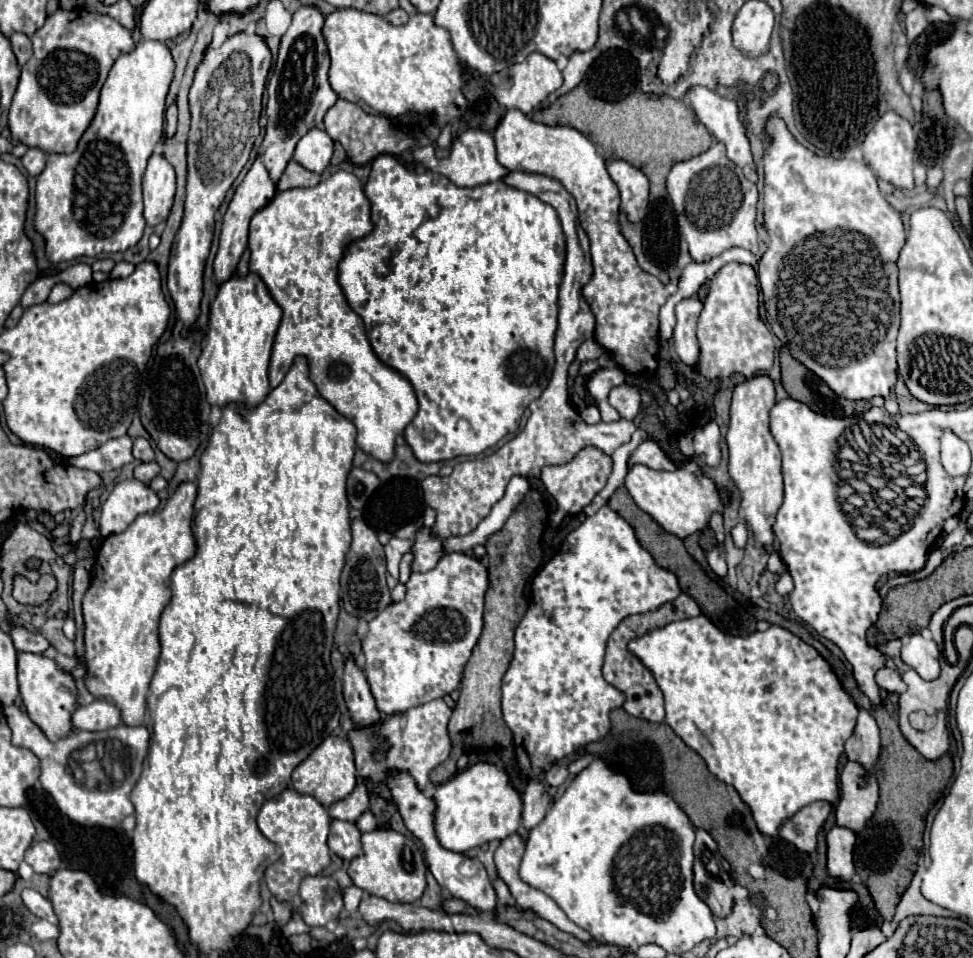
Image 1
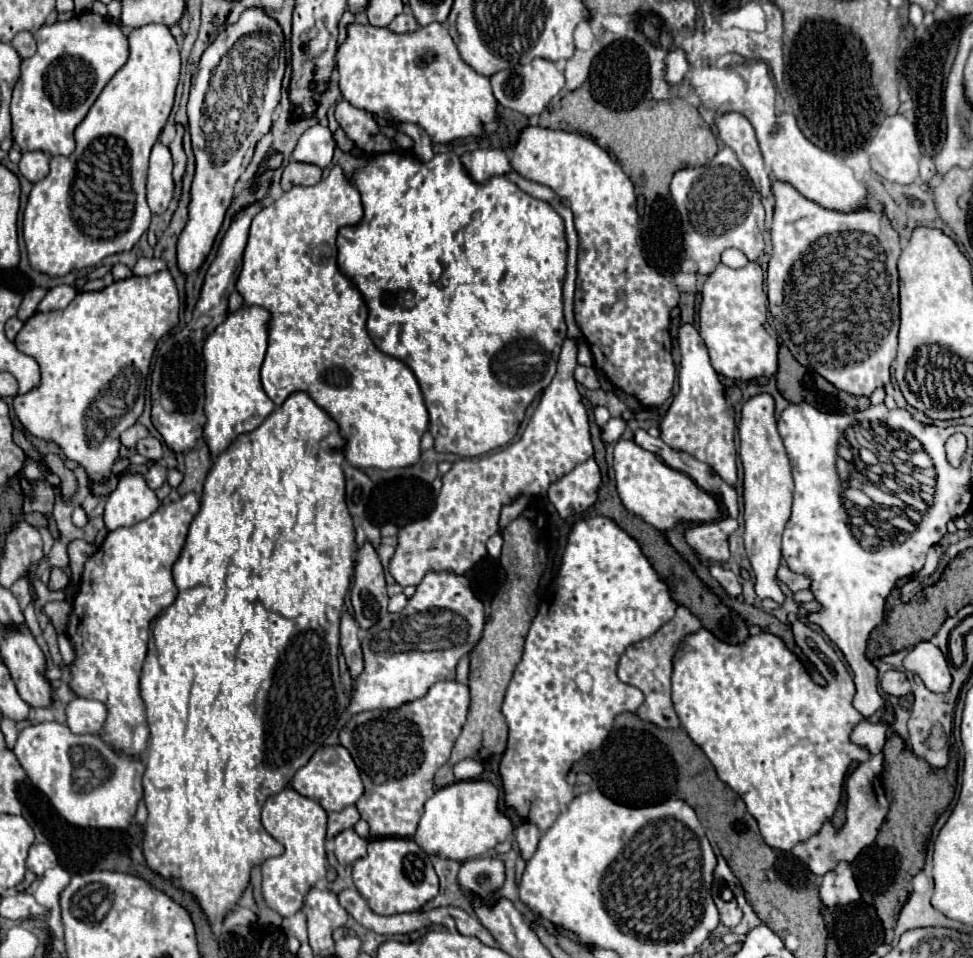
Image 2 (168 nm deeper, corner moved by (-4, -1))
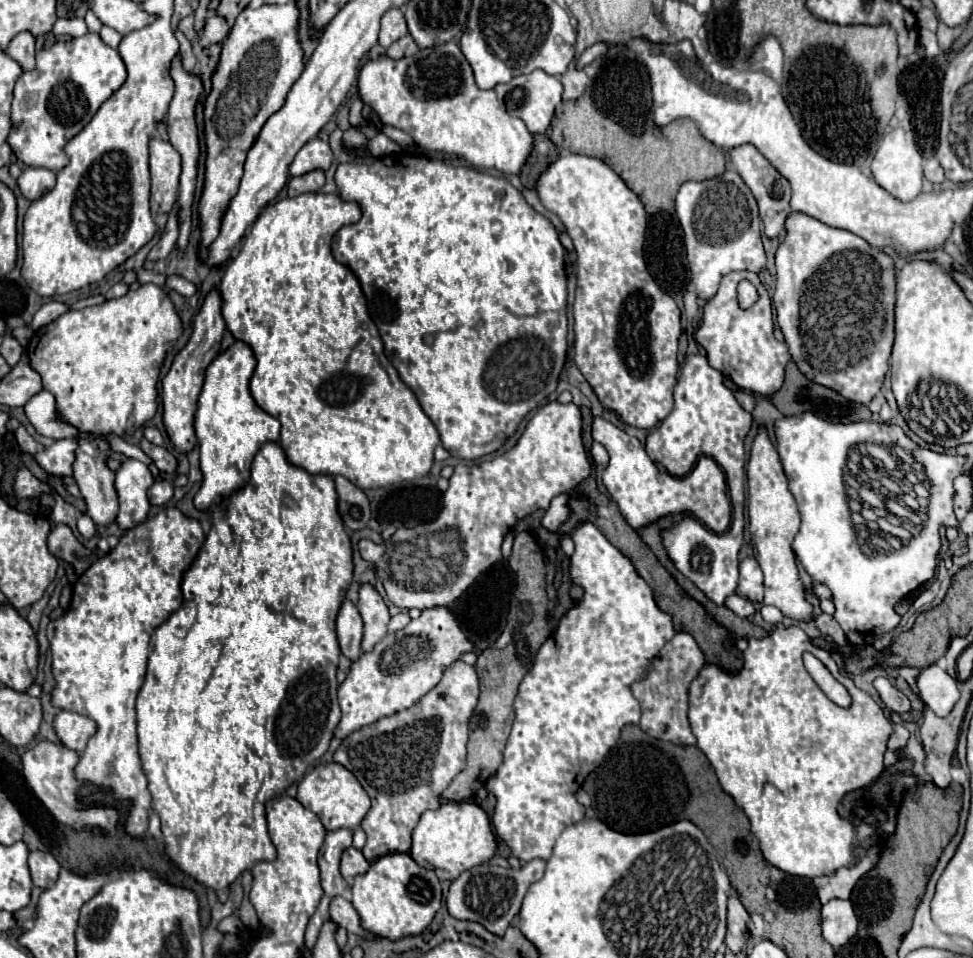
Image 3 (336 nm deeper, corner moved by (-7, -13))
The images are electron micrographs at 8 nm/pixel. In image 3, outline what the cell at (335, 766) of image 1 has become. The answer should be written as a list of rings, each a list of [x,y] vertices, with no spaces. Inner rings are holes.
[[[326,763],[318,765],[312,771],[304,775],[304,779],[298,783],[298,795],[296,799],[310,811],[314,811],[326,831],[336,829],[354,829],[362,823],[364,815],[370,809],[370,797],[358,783],[358,779],[342,765],[338,763]]]

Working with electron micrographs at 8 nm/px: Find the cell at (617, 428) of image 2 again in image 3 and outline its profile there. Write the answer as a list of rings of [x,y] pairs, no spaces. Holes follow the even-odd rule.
[[[592,443],[590,455],[592,455],[592,459],[594,459],[596,465],[606,465],[608,463],[608,453],[606,453],[606,449],[600,443]]]

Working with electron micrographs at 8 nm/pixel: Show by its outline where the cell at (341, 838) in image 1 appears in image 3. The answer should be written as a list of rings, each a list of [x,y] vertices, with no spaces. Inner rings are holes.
[[[350,847],[350,849],[344,851],[342,863],[340,863],[340,873],[342,873],[344,879],[352,879],[352,877],[356,877],[356,875],[362,875],[362,873],[368,871],[368,867],[370,867],[370,865],[368,865],[368,861],[364,859],[364,855],[362,855],[360,849]]]

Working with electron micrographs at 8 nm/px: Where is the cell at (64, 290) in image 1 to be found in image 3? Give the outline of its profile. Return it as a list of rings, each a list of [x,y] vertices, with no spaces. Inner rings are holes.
[[[50,301],[50,303],[46,303],[46,305],[42,305],[42,307],[38,309],[38,313],[34,315],[34,319],[32,319],[30,327],[32,327],[34,331],[38,331],[40,327],[44,327],[44,325],[48,325],[50,321],[58,319],[58,317],[60,317],[62,313],[66,313],[66,311],[68,311],[68,307],[66,307],[64,303]]]

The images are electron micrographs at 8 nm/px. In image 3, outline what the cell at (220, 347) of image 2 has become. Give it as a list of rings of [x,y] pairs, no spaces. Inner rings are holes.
[[[236,341],[206,369],[206,381],[198,399],[194,423],[202,471],[202,487],[194,497],[196,509],[214,509],[222,503],[228,503],[232,493],[236,493],[250,481],[250,465],[260,447],[264,443],[276,443],[280,439],[278,419],[262,411],[248,391],[254,367],[256,359],[252,355],[252,349],[242,341]]]

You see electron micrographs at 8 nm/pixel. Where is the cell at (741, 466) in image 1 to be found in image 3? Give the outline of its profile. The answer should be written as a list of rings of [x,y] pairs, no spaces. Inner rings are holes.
[[[760,431],[752,443],[748,461],[748,517],[754,557],[764,573],[764,603],[778,607],[786,617],[794,621],[814,621],[814,605],[806,599],[806,587],[796,567],[796,555],[792,541],[800,527],[800,515],[792,493],[788,491],[788,479],[782,471],[778,453],[770,443],[766,431]]]

